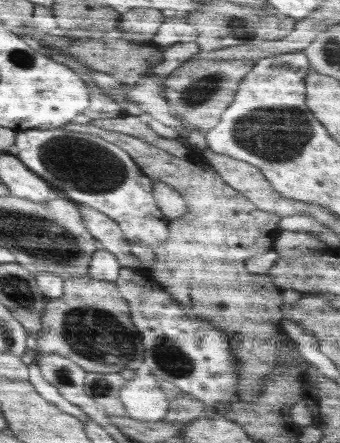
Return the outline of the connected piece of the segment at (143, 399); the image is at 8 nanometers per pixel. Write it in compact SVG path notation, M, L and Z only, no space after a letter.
M138 371L119 391L128 417L140 421L163 421L169 408L169 393L159 386L155 375Z

